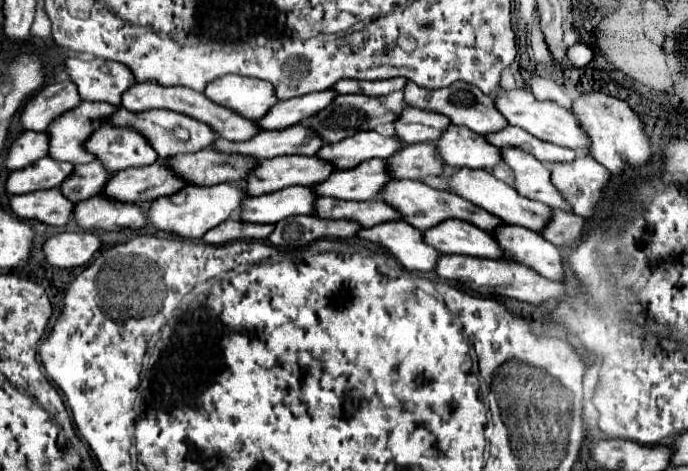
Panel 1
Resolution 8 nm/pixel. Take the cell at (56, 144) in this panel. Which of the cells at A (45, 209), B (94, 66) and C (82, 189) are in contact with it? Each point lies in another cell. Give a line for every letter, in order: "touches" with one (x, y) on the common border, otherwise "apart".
A: apart
B: touches (99, 101)
C: touches (84, 163)

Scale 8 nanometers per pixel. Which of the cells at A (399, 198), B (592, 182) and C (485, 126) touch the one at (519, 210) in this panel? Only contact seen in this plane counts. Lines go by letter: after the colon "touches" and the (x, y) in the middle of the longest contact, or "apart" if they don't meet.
A: touches (475, 204)
B: apart
C: apart

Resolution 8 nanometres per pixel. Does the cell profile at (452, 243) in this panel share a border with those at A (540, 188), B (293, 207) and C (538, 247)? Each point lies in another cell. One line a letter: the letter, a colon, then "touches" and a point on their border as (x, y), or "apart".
A: apart
B: apart
C: touches (497, 243)

